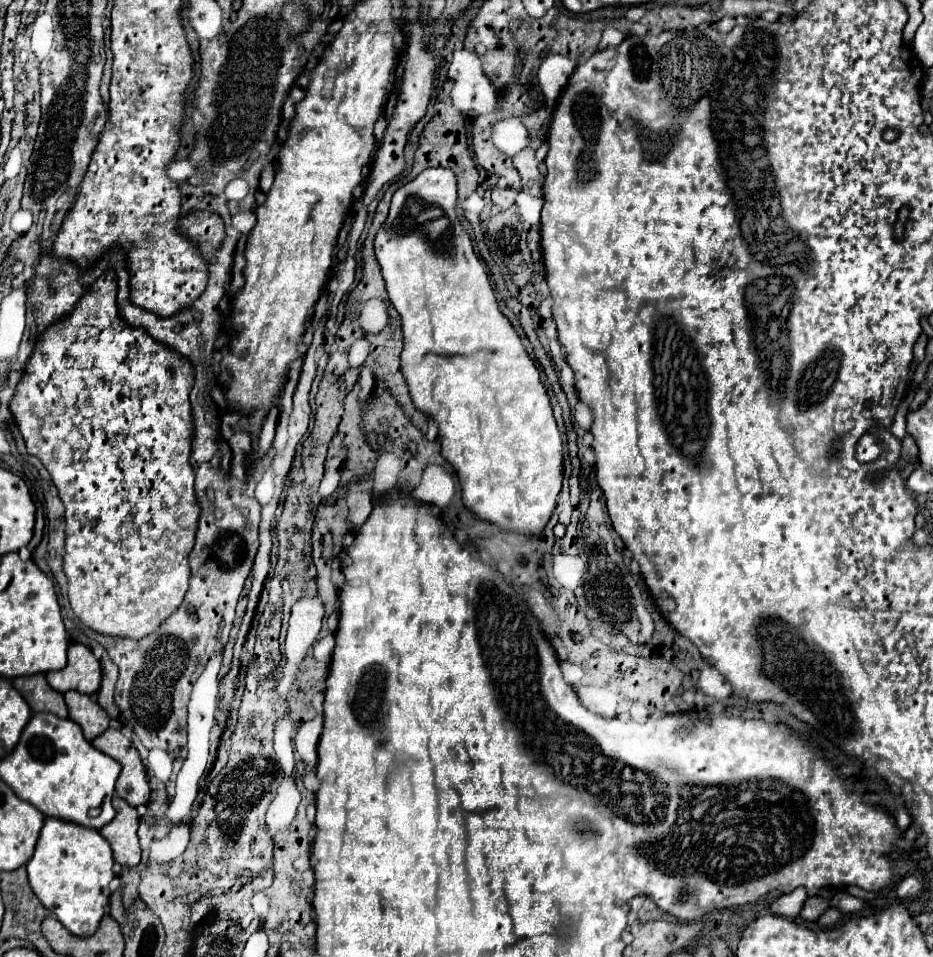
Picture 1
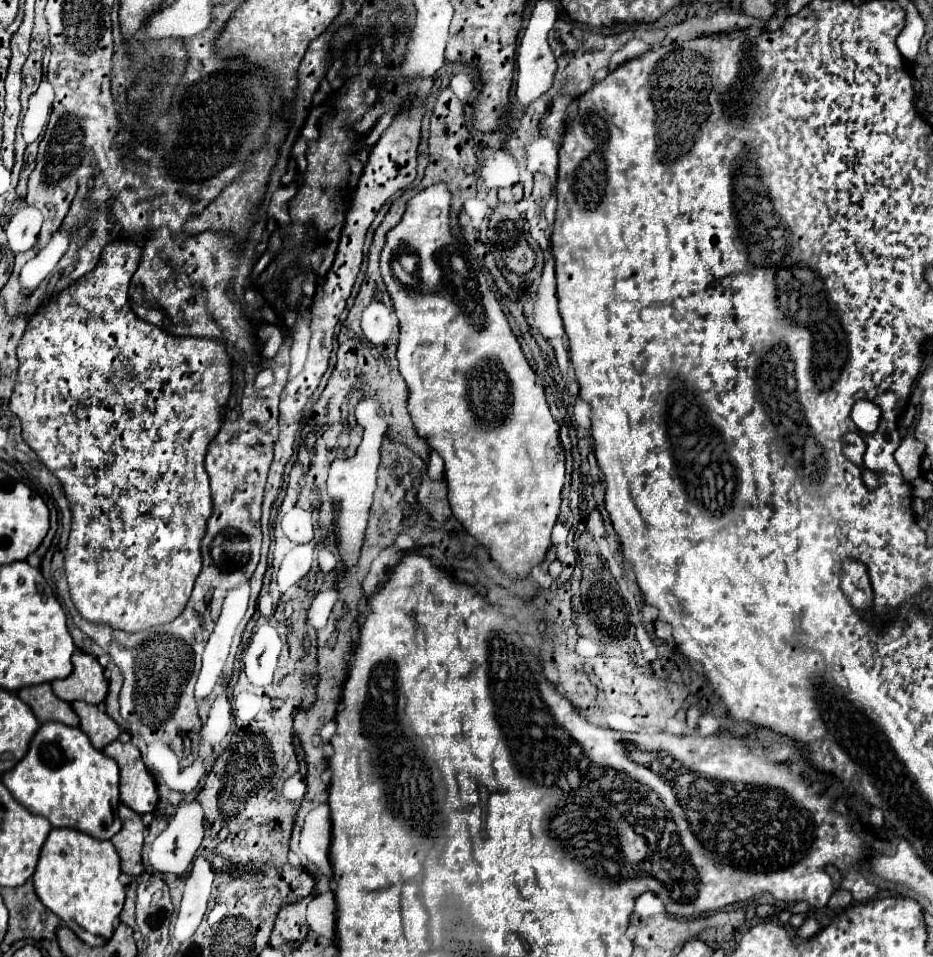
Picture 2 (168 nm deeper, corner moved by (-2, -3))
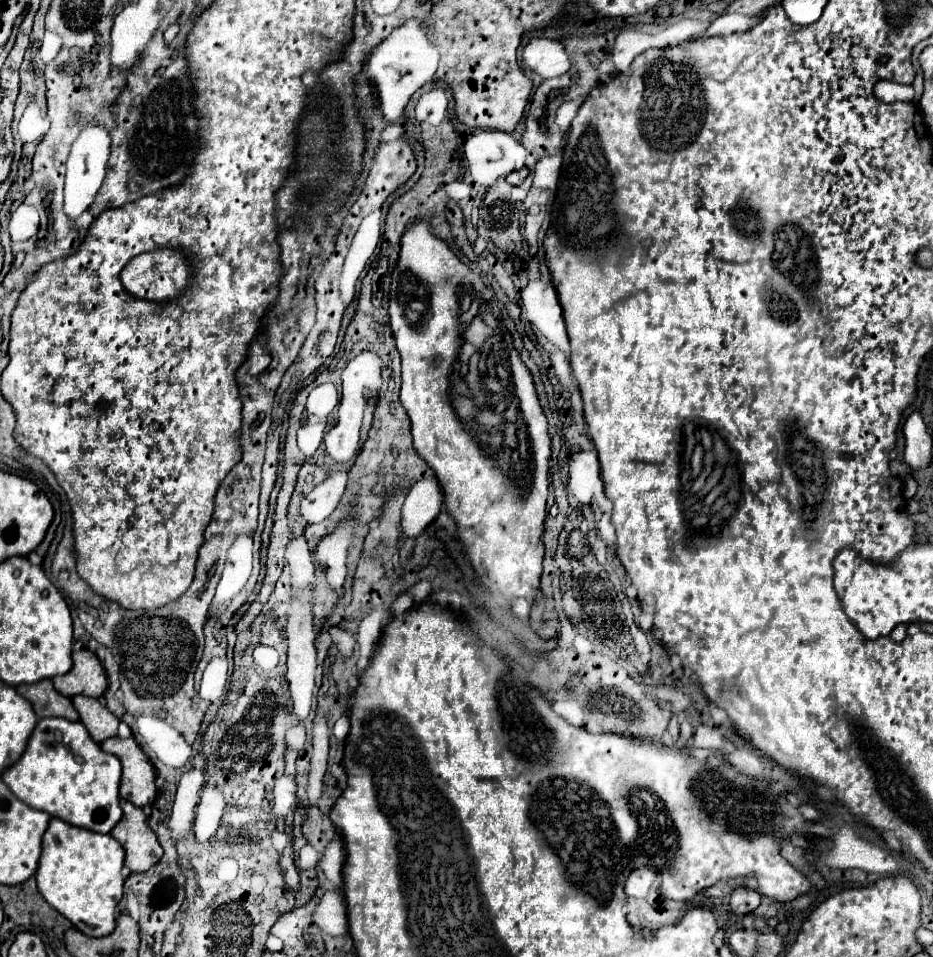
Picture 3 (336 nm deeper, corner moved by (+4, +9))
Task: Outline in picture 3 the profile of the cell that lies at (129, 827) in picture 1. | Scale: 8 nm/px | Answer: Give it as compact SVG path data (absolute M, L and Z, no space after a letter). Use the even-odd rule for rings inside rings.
M120 801L124 817L122 821L112 829L112 837L122 843L126 851L126 867L132 873L144 873L160 857L164 855L156 833L148 827L146 815L140 807L132 805L130 801Z

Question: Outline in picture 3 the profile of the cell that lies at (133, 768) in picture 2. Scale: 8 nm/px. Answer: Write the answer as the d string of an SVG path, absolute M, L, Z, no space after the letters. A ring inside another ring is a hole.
M112 737L102 743L106 753L116 755L122 761L122 783L120 783L120 797L132 801L136 807L144 807L154 803L156 799L156 769L134 741L134 737L120 739Z

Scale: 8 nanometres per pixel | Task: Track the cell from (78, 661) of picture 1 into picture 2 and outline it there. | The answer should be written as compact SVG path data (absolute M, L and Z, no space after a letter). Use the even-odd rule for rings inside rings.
M76 653L72 657L72 673L62 681L54 681L52 689L62 701L86 701L98 705L104 701L108 693L108 681L104 677L104 669L96 661L94 655Z

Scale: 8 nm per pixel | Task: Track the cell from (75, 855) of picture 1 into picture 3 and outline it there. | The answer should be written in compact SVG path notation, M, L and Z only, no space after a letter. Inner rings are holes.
M52 819L42 841L42 857L36 871L38 889L44 895L44 899L66 919L72 921L72 925L82 931L88 937L106 937L114 931L116 925L116 907L122 899L122 885L124 885L124 847L112 837L94 833L82 827L72 827L70 823L64 823L62 819Z

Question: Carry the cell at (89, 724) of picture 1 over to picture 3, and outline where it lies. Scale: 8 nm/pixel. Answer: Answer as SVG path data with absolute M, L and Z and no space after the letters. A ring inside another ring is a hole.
M76 695L76 697L72 697L72 703L74 703L76 711L80 713L80 723L86 725L90 737L96 743L102 743L108 737L116 737L120 721L98 699Z

